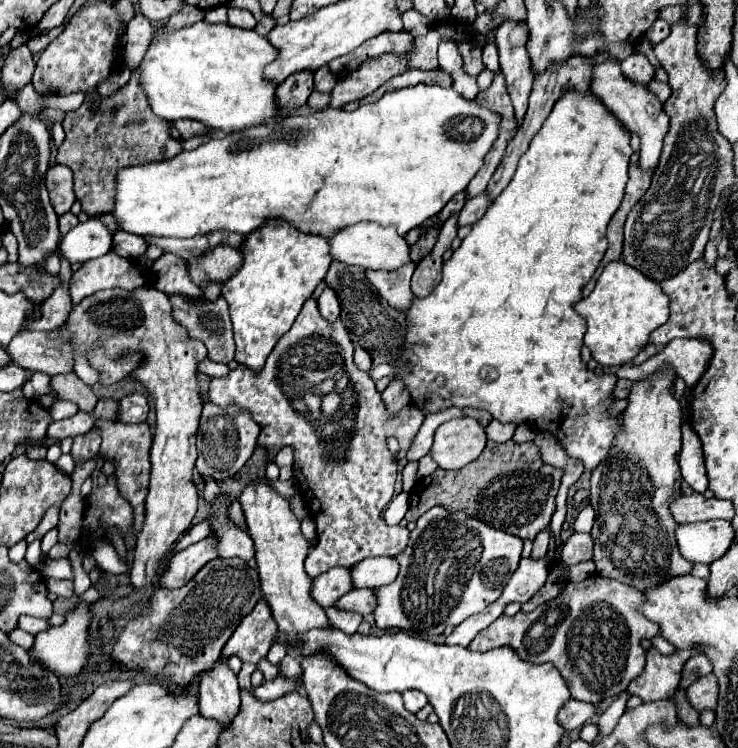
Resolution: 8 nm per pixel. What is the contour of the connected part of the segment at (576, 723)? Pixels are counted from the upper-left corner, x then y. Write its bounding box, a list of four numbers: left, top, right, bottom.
[559,700,597,730]

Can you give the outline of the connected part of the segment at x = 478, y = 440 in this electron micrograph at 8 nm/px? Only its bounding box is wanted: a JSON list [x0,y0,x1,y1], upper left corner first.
[431,418,487,470]

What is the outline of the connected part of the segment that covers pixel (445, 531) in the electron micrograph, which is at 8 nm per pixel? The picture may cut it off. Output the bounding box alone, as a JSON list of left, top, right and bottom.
[375,506,523,638]

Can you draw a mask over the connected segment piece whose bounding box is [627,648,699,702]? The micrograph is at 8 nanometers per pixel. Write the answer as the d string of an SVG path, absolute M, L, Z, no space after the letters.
M655 648L647 652L647 664L639 678L635 678L629 684L629 694L639 696L643 702L659 700L659 698L671 698L679 686L681 668L685 660L693 654L699 654L695 650L677 650L671 656L661 656Z

